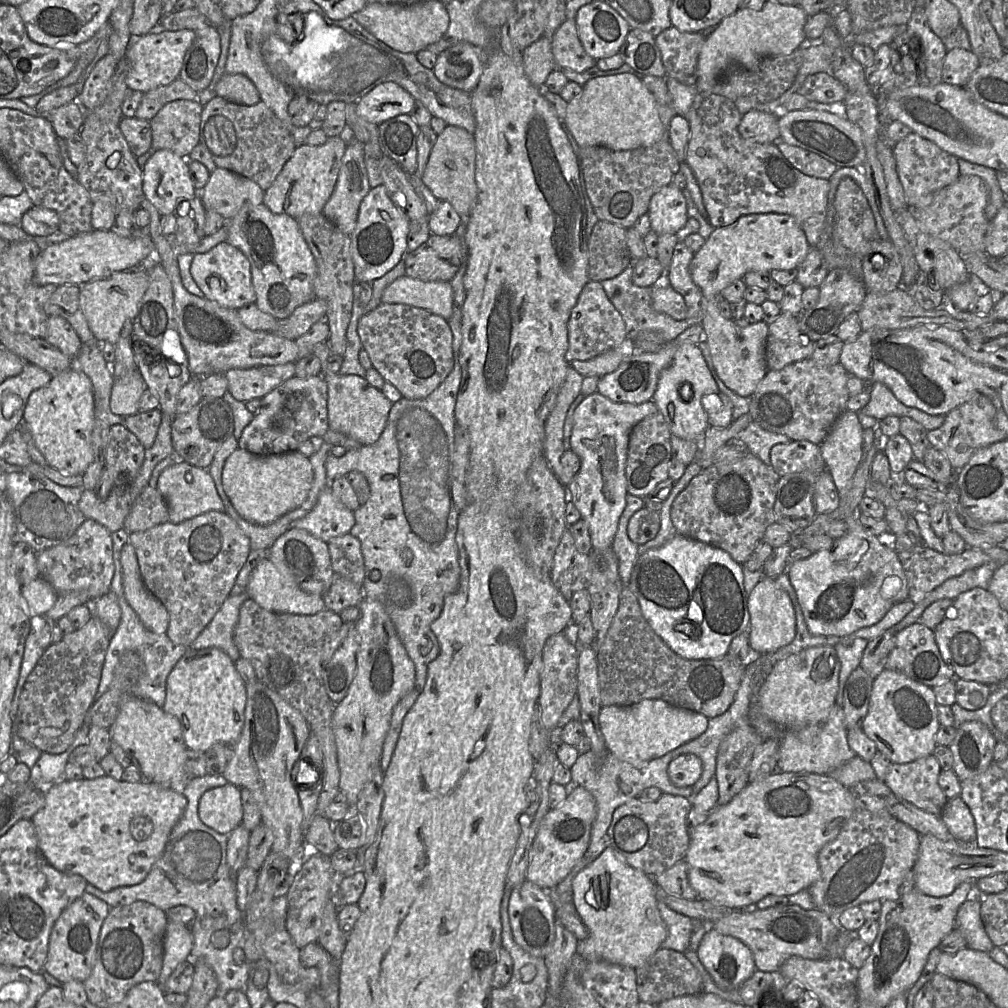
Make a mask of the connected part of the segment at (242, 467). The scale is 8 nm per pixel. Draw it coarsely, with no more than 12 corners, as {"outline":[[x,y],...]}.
{"outline":[[237,448],[222,485],[257,525],[299,507],[313,478],[298,451]]}

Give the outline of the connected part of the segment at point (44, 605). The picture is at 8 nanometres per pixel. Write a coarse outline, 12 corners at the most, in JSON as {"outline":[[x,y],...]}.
{"outline":[[42,577],[21,586],[30,618],[45,615],[59,594]]}

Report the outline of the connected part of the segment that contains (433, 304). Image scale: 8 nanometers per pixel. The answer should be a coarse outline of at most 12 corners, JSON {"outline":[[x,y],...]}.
{"outline":[[403,275],[381,303],[422,308],[447,321],[453,312],[448,281]]}

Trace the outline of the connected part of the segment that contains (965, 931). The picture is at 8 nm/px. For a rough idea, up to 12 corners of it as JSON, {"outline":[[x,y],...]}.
{"outline":[[972,896],[958,909],[954,929],[967,948],[994,947],[981,919],[981,900]]}

